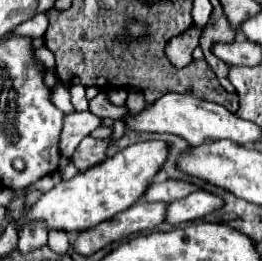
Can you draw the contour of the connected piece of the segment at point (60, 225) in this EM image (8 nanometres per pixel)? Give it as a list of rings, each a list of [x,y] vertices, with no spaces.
[[[145,141],[145,143],[129,145],[127,149],[119,151],[115,157],[105,159],[99,165],[83,173],[77,173],[73,179],[57,183],[51,191],[43,193],[39,201],[33,203],[27,213],[21,215],[17,227],[25,225],[27,221],[29,223],[43,221],[47,231],[67,231],[67,233],[87,231],[97,227],[101,221],[111,219],[119,211],[129,209],[141,197],[149,203],[171,203],[175,199],[183,199],[189,193],[193,193],[197,187],[185,181],[171,181],[171,179],[151,183],[155,173],[161,169],[165,157],[167,157],[167,143],[163,141]]]

